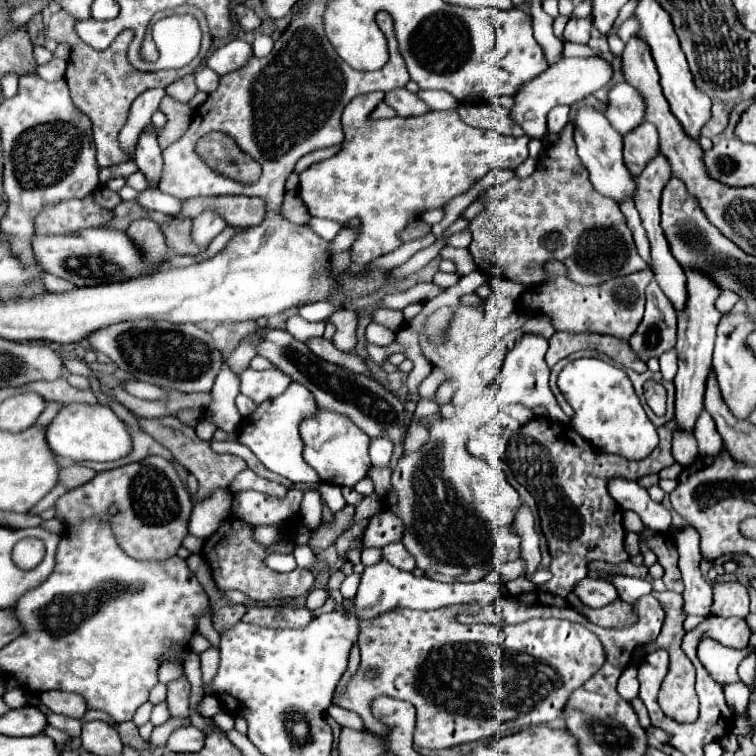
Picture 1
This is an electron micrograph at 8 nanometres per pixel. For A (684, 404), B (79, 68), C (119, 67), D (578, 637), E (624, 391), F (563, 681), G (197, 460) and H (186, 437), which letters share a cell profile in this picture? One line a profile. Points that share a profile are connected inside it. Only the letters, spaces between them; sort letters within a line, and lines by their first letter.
A
B C
D F
E
G H

